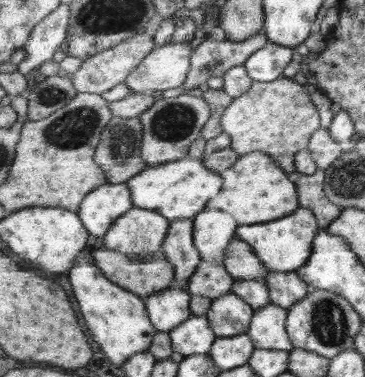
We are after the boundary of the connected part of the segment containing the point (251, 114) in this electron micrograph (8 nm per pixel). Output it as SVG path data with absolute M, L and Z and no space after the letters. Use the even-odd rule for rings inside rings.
M283 76L271 82L254 81L247 93L237 97L237 104L233 104L233 108L225 112L225 120L220 121L220 124L225 124L225 134L232 137L233 152L238 156L251 152L263 152L273 157L273 160L276 160L285 172L296 175L296 173L291 173L291 162L296 161L297 153L307 150L312 135L319 129L319 114L311 102L311 96L305 92L303 86Z

